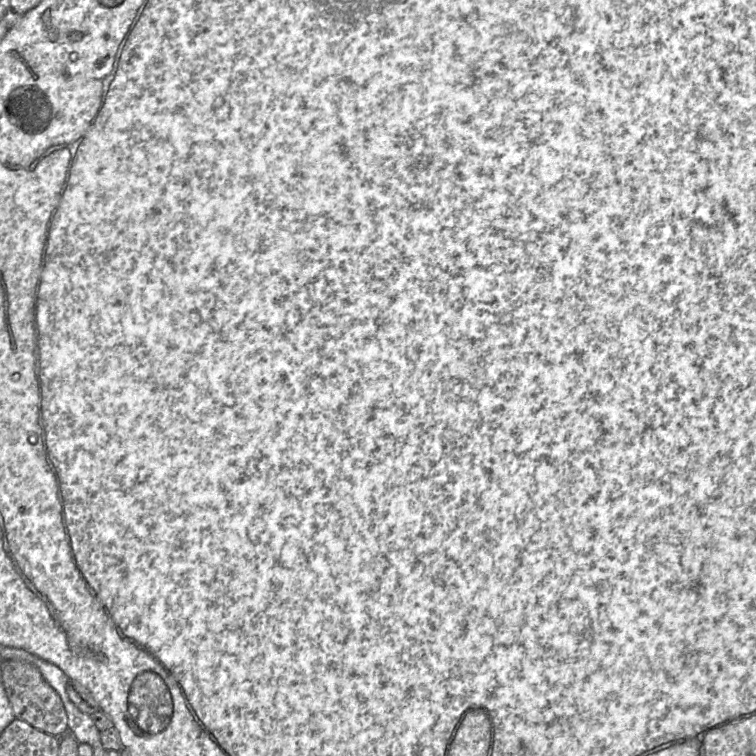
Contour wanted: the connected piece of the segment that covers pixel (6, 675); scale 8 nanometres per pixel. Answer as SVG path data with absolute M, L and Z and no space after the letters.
M3 660L1 678L16 718L55 737L68 732L68 718L61 698L36 666L21 660Z

